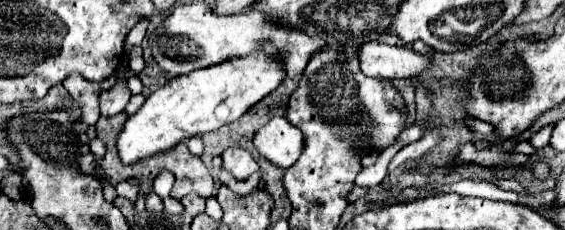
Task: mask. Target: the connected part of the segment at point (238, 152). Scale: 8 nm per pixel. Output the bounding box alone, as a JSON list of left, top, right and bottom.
[222,147,258,179]

